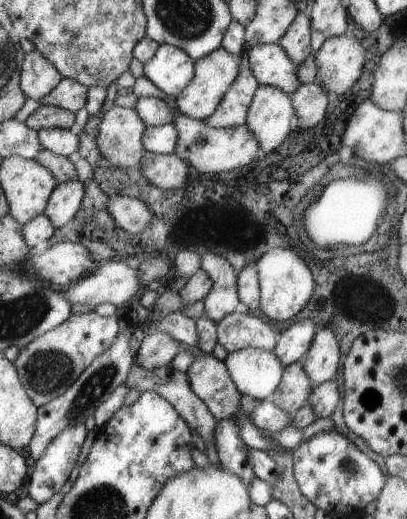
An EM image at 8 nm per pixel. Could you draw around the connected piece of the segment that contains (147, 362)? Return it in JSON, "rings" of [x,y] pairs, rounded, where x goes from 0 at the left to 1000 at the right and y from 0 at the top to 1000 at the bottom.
{"rings":[[[373,634],[339,672],[332,701],[364,715],[415,703],[437,682],[437,661],[415,642]]]}

